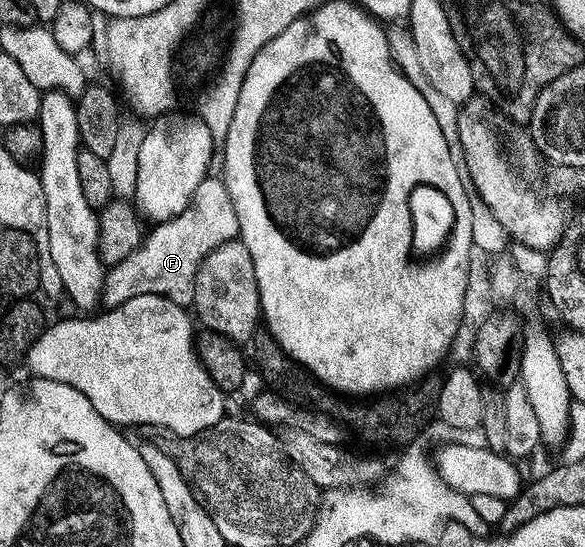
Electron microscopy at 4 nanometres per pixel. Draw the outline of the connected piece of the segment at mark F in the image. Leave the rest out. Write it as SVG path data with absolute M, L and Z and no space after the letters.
M207 176L196 188L190 203L176 217L157 223L142 243L124 260L109 267L100 291L103 307L111 308L141 294L165 294L176 303L186 304L194 293L196 272L204 260L220 244L239 237L236 208L221 177Z

